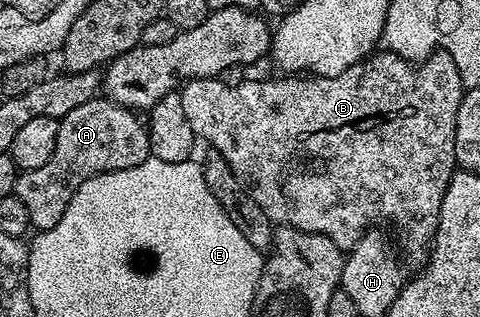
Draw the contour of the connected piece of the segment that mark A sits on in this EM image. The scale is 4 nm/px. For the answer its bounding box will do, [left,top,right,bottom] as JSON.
[16,95,150,230]

